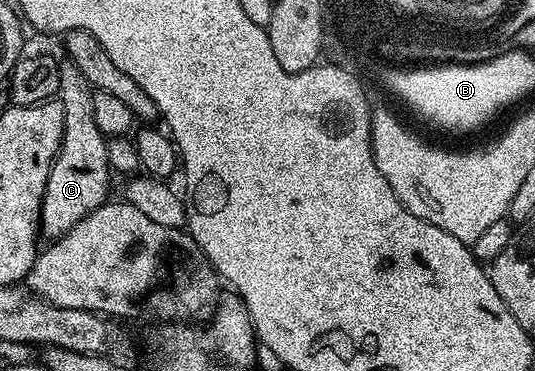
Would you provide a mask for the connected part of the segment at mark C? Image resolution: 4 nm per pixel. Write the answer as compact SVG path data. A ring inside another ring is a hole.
M67 57L59 60L59 85L56 99L63 107L63 138L60 140L60 150L56 154L50 175L47 177L43 207L40 212L41 234L48 236L48 239L60 237L90 211L104 204L109 196L108 183L112 179L112 172L109 167L107 138L93 121L93 95L94 90L86 75L74 66L73 61Z

